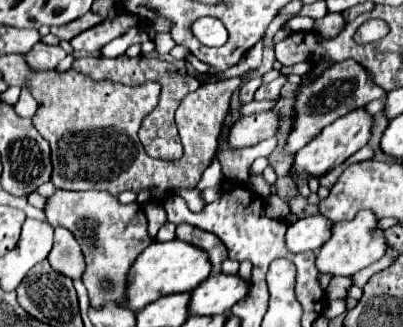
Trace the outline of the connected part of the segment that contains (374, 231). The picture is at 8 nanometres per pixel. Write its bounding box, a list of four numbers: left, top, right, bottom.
[316,211,386,277]

